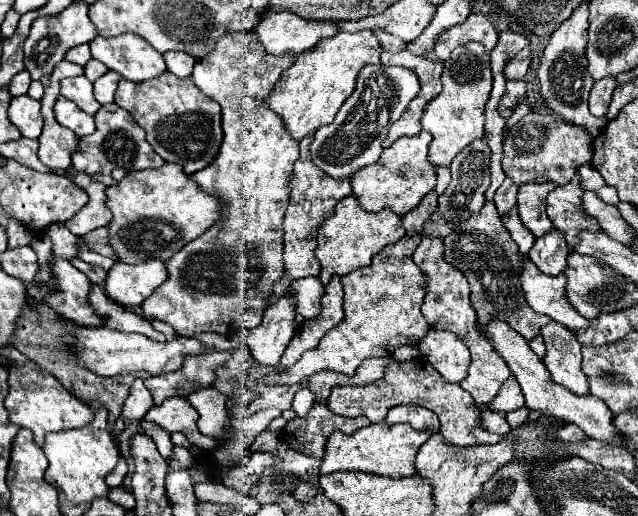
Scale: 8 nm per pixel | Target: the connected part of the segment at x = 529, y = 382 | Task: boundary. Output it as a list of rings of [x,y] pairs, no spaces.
[[[493,321],[493,325],[489,325],[485,335],[495,343],[497,353],[505,359],[511,373],[517,377],[521,391],[525,395],[525,407],[529,411],[539,411],[543,415],[553,415],[555,419],[561,419],[565,423],[567,421],[575,423],[593,439],[603,439],[603,441],[609,441],[613,445],[621,443],[619,433],[611,425],[613,413],[609,413],[609,407],[599,397],[593,397],[591,393],[575,395],[569,389],[561,389],[561,385],[555,385],[549,377],[549,371],[543,365],[543,361],[529,349],[529,343],[525,341],[525,337],[521,337],[519,333],[509,329],[509,325],[505,325],[503,321]]]

